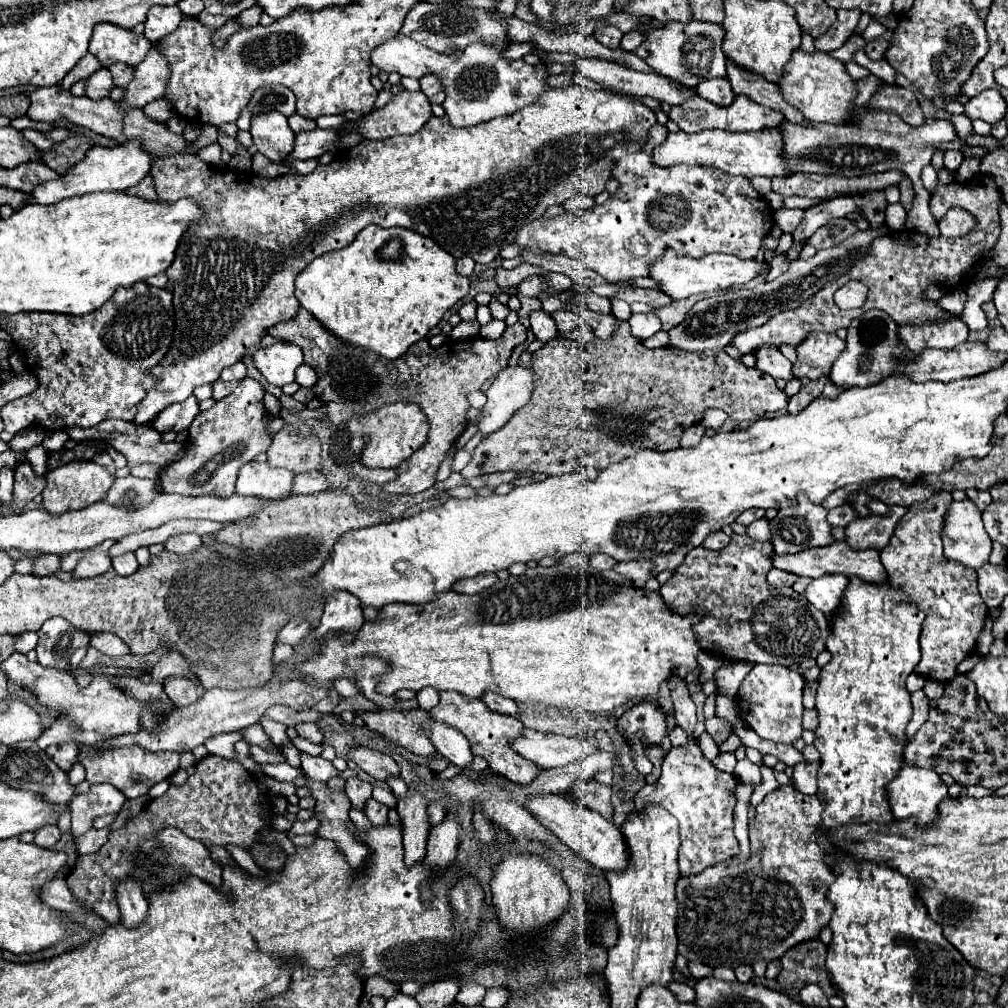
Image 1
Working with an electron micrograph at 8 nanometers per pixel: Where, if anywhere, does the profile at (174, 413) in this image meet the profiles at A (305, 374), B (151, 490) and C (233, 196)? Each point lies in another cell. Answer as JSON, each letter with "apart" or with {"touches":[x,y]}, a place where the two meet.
{"A":"apart","B":"apart","C":{"touches":[169,405]}}

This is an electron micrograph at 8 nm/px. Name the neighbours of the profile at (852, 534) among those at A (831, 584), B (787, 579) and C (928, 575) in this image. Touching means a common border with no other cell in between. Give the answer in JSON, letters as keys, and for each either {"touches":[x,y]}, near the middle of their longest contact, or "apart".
{"A":"apart","B":"apart","C":{"touches":[894,529]}}

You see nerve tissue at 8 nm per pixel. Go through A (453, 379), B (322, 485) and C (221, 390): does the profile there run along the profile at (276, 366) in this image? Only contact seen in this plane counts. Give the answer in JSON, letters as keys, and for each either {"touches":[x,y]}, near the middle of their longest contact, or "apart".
{"A":{"touches":[296,345]},"B":"apart","C":"apart"}

